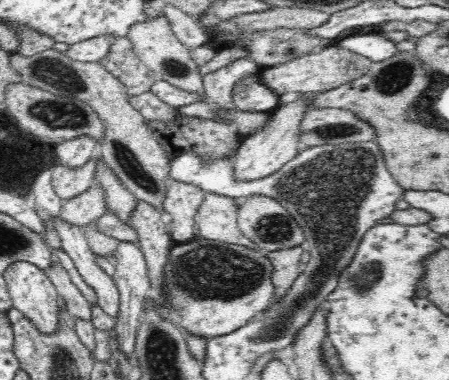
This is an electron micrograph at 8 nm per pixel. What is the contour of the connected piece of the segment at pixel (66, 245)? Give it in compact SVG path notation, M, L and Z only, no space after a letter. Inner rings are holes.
M60 216L51 218L51 226L55 226L61 240L61 248L72 257L78 274L95 290L97 304L106 314L114 319L118 318L119 290L113 277L108 276L96 262L84 232Z

